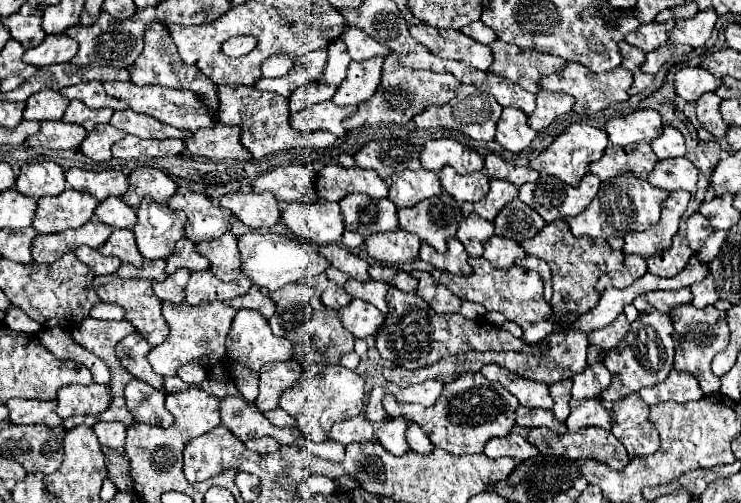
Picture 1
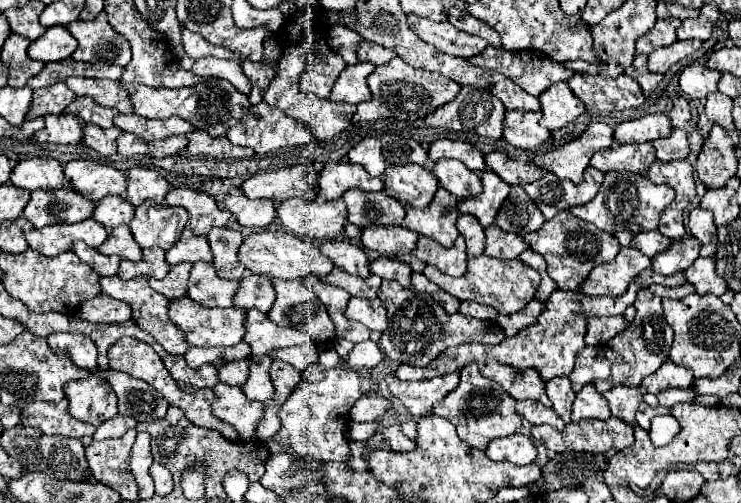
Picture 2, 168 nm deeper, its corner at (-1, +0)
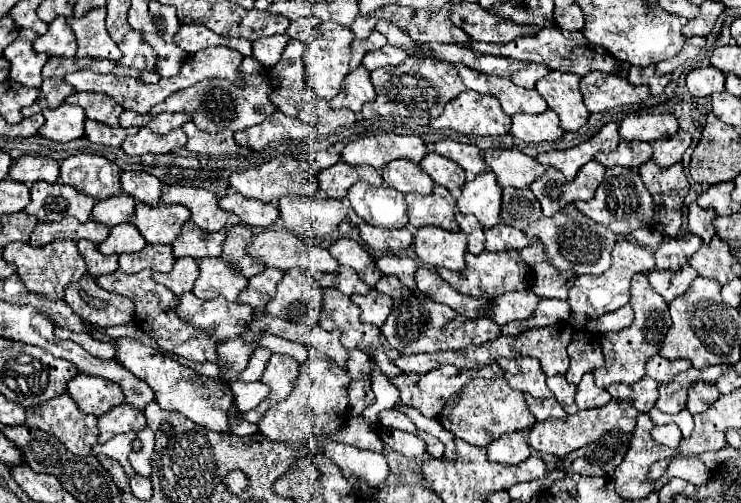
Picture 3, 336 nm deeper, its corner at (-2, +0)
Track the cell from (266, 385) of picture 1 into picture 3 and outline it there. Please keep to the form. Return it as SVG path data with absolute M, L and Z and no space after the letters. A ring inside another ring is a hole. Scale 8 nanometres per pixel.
M273 353L263 373L263 379L261 379L269 387L269 395L255 409L241 415L241 419L249 423L257 423L269 407L283 401L289 395L289 391L293 389L293 383L297 381L297 371L299 371L299 363L293 357Z

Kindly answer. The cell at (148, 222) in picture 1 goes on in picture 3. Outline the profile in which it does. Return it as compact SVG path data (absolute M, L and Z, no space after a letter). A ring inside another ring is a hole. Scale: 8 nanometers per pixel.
M139 201L133 213L133 225L139 229L147 243L173 243L187 219L189 209L185 205L149 207Z

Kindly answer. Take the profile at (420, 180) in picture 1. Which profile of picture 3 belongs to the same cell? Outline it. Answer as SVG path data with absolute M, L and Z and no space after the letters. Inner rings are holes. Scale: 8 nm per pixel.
M395 159L383 167L383 181L397 189L399 193L419 193L419 195L429 195L433 191L433 181L425 171L419 169L417 163L407 161L407 159Z

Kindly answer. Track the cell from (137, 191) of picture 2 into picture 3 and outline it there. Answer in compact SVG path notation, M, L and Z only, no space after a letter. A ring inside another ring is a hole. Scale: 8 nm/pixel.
M125 171L121 173L121 187L125 193L133 195L137 201L143 201L147 205L159 205L163 185L157 177L149 173L137 173L137 171Z

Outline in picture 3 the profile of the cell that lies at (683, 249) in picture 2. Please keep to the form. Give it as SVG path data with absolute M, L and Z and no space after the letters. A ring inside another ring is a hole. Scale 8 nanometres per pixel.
M685 233L673 239L665 239L657 251L655 251L655 269L669 269L679 271L683 265L687 265L689 257L701 247L701 239L693 233Z

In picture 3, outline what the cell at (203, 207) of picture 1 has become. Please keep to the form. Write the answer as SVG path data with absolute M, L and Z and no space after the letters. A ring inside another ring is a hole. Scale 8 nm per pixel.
M171 185L163 191L163 203L181 203L191 211L191 221L203 231L221 231L227 225L231 213L223 211L217 203L217 197L207 189Z

